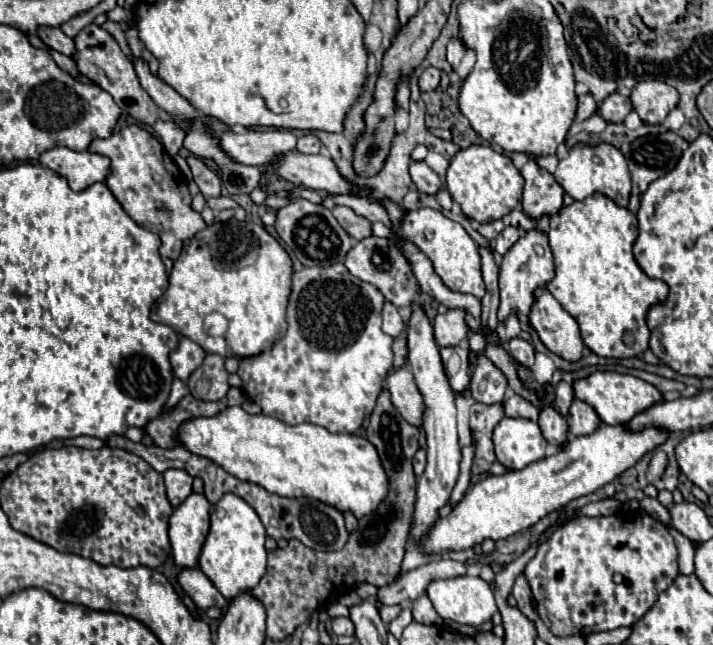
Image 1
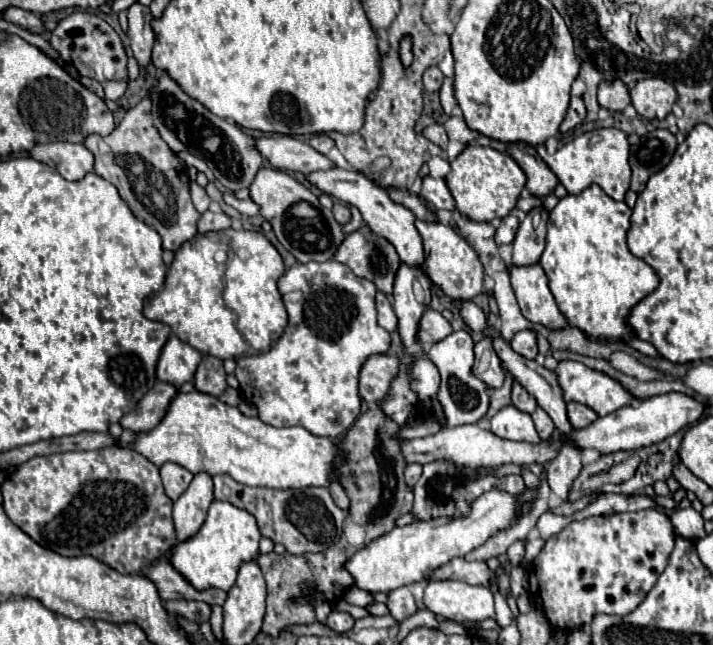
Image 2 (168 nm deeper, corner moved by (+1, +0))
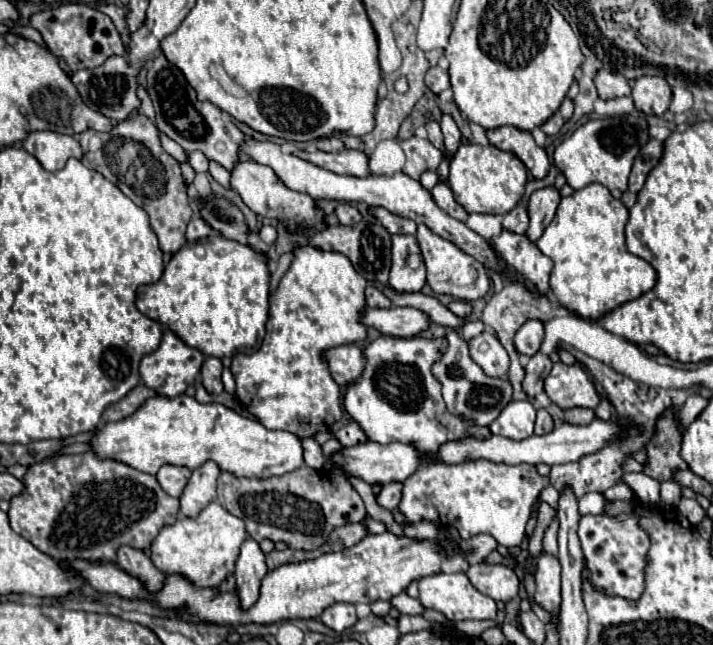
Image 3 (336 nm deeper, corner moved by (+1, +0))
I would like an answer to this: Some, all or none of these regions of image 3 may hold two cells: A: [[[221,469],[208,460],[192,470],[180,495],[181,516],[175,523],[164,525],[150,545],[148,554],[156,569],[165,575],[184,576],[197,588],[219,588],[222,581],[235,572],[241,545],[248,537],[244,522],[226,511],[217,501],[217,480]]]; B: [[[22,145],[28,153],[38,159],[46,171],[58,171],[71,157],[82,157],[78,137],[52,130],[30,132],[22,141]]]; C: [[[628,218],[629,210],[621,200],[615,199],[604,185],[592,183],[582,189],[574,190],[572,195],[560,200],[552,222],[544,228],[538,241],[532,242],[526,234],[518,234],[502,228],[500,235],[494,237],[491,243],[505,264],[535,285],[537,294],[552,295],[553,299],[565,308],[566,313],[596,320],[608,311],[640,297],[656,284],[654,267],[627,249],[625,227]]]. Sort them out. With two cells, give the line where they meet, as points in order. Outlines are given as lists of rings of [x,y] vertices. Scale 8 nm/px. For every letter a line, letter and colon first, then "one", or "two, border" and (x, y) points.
A: two, border (215, 499), (196, 516), (181, 516)
B: one
C: two, border (535, 241), (536, 245), (552, 262), (548, 279), (550, 294)

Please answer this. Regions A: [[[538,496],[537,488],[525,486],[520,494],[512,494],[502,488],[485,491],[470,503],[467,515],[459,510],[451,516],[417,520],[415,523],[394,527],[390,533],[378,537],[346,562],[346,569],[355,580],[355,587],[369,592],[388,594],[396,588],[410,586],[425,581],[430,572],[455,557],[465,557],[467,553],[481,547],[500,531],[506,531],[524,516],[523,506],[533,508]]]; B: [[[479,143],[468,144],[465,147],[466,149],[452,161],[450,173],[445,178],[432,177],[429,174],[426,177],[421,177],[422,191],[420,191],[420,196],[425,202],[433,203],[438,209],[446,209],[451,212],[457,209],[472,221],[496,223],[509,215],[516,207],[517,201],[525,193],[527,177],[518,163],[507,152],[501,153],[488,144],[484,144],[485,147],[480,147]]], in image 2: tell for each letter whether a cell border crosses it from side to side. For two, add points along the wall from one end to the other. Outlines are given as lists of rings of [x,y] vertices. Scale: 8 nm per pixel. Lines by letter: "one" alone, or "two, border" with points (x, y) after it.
A: one
B: two, border (445, 178), (445, 185), (453, 198), (455, 208)

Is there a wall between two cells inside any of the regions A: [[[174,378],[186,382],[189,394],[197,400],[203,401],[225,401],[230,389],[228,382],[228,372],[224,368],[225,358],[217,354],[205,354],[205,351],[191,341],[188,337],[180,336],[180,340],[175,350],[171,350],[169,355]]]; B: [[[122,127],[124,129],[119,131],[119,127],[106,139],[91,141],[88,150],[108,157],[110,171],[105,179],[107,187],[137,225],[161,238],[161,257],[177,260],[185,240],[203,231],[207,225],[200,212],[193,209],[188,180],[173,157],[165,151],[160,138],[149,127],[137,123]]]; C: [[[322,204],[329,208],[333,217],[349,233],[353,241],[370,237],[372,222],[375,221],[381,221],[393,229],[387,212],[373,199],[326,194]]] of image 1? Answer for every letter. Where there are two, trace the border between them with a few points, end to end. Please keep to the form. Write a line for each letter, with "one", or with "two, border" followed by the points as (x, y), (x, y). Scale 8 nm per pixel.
A: two, border (206, 354), (200, 365), (187, 378), (186, 382)
B: one
C: two, border (330, 210), (335, 204), (346, 205), (371, 222)

